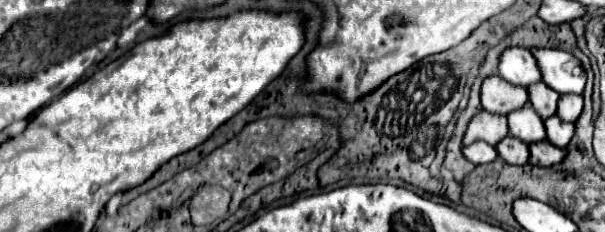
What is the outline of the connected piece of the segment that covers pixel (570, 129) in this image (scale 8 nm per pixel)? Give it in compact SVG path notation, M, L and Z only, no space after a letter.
M558 115L544 119L544 127L546 127L546 139L562 149L568 145L568 139L572 139L574 135L574 123L562 121Z

